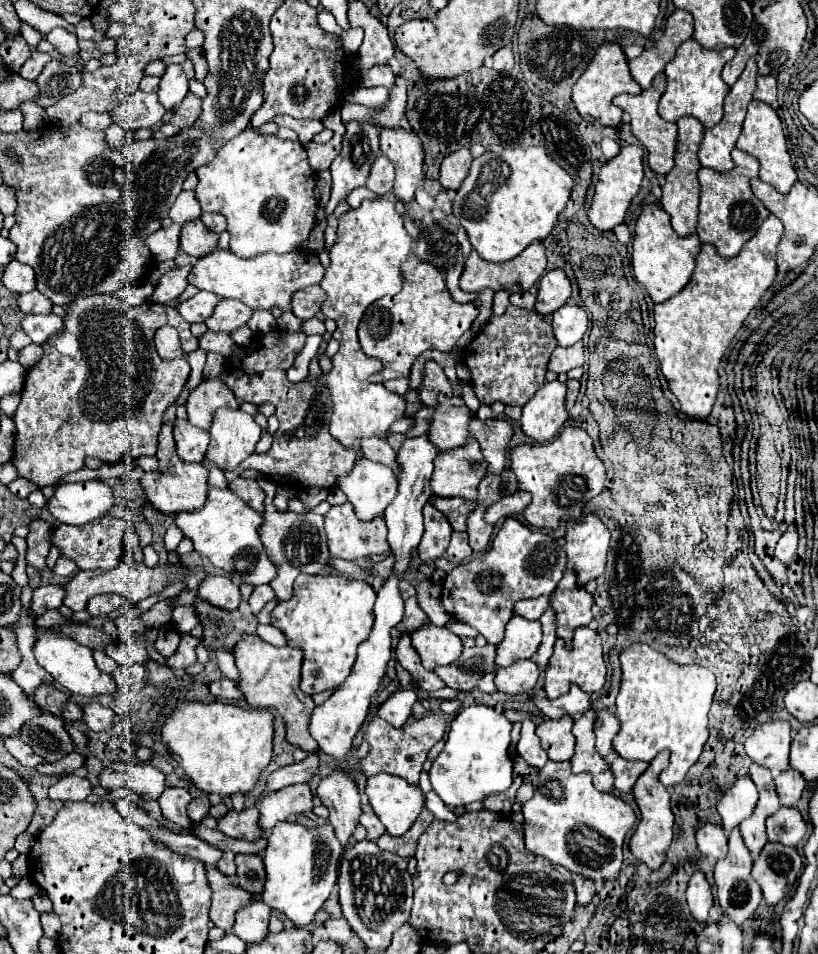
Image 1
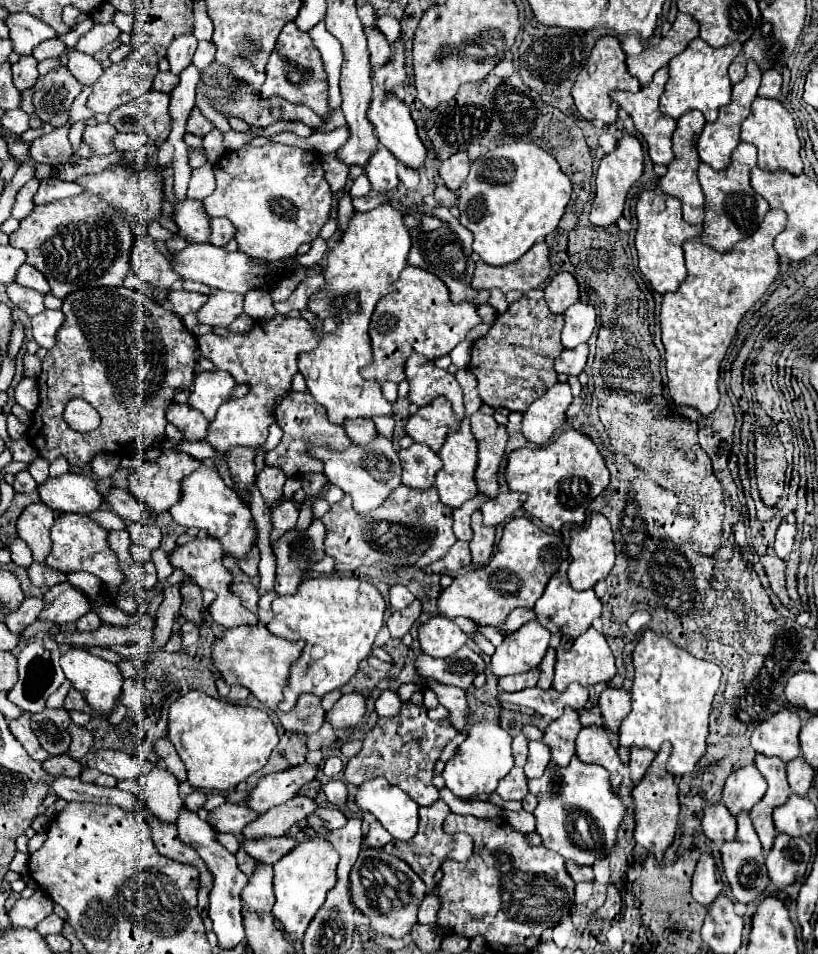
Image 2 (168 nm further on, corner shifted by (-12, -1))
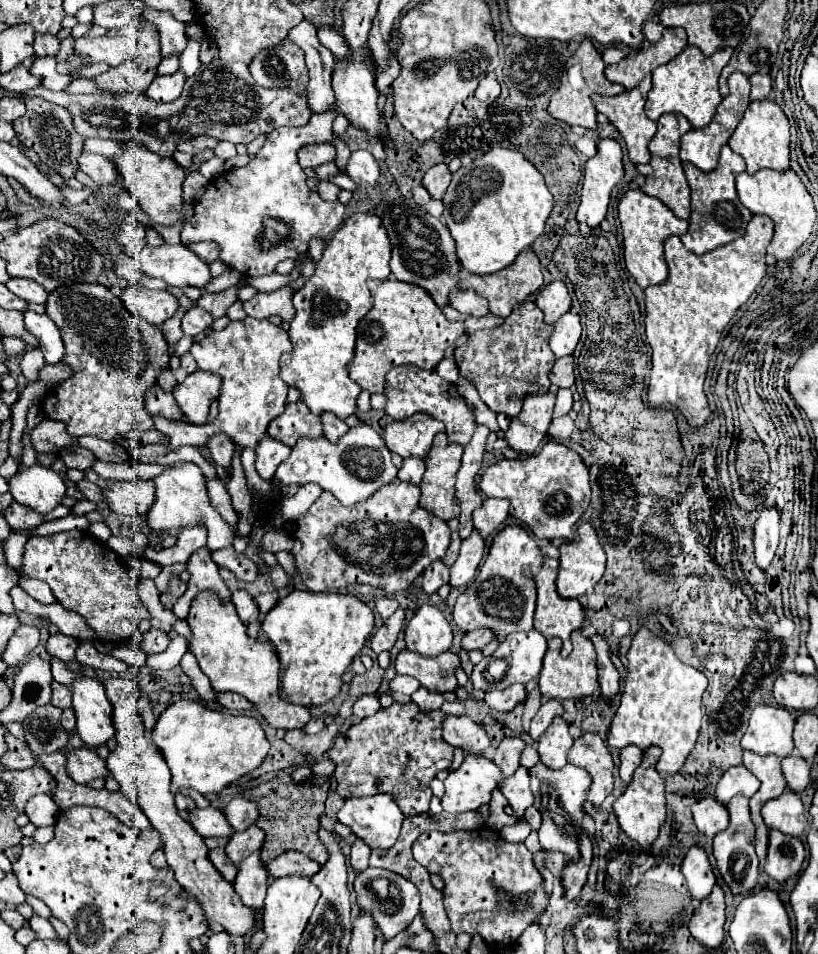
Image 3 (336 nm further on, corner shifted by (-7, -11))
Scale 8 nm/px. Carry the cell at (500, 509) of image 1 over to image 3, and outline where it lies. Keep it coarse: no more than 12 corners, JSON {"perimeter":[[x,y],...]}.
{"perimeter":[[484,499],[474,511],[482,537],[496,531],[510,515],[506,499]]}

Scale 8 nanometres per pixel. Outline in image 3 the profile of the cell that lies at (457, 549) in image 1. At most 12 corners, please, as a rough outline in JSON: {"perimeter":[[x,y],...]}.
{"perimeter":[[434,561],[422,575],[422,589],[436,593],[450,583],[450,567]]}

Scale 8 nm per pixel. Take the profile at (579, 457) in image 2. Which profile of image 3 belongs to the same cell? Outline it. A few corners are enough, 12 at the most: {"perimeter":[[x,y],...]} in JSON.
{"perimeter":[[558,441],[490,465],[478,489],[510,499],[540,539],[572,539],[592,497]]}

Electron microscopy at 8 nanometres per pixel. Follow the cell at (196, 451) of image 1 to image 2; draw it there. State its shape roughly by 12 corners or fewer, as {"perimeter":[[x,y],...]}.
{"perimeter":[[189,403],[167,405],[185,441],[203,441],[209,421]]}

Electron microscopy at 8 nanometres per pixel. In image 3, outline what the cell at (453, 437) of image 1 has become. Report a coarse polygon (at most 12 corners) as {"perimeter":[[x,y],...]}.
{"perimeter":[[416,413],[386,427],[386,447],[426,457],[444,423]]}

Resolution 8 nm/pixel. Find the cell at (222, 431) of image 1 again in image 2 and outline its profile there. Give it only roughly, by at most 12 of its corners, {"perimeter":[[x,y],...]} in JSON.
{"perimeter":[[281,313],[245,335],[197,337],[215,369],[249,385],[217,409],[207,443],[257,449],[319,337]]}

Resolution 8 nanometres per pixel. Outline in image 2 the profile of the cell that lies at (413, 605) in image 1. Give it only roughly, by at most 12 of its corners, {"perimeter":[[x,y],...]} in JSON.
{"perimeter":[[421,601],[387,619],[391,637],[401,639],[421,615]]}

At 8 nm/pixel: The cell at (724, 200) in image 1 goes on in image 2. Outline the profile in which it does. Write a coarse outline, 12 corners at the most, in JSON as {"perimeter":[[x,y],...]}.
{"perimeter":[[743,141],[715,171],[699,163],[701,241],[727,253],[763,221],[757,149]]}

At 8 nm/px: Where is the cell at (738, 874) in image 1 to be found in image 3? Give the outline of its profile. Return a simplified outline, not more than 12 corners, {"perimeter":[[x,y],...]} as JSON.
{"perimeter":[[748,801],[726,807],[730,825],[714,837],[716,865],[732,895],[758,883]]}

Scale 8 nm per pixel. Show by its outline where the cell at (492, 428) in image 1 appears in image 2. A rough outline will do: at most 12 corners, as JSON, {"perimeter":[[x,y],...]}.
{"perimeter":[[471,415],[479,445],[475,483],[481,495],[499,493],[497,473],[507,431],[491,415]]}

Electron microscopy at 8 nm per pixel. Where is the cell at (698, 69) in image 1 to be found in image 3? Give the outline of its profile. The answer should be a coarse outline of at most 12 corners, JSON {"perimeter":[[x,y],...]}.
{"perimeter":[[688,45],[652,71],[652,121],[680,113],[712,121],[730,47],[706,57]]}

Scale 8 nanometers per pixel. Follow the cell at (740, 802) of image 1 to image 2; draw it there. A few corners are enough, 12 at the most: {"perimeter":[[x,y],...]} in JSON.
{"perimeter":[[755,765],[735,769],[723,787],[731,815],[751,811],[767,783]]}

